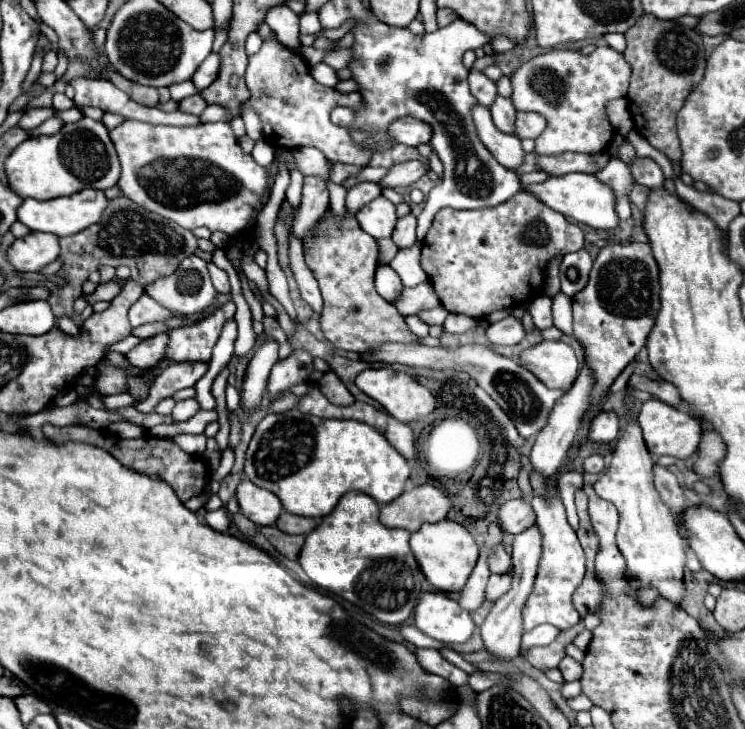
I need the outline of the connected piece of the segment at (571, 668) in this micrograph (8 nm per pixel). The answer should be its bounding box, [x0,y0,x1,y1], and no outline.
[559,657,583,681]

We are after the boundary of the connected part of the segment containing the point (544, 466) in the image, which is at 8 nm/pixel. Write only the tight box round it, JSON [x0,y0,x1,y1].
[529,365,593,479]

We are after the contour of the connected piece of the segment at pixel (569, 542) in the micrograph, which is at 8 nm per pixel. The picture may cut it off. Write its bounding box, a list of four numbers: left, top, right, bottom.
[523,481,585,633]

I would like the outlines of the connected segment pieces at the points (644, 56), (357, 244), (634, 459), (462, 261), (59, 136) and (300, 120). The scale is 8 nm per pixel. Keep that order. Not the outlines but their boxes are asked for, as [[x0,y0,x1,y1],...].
[[625,15,705,163],[303,213,417,353],[595,423,687,607],[421,191,583,319],[5,117,119,201],[245,37,371,167]]

